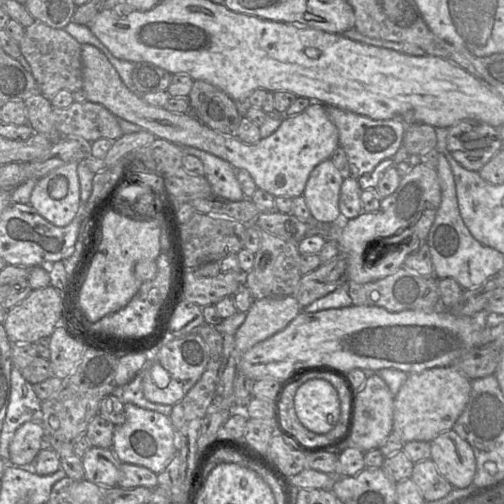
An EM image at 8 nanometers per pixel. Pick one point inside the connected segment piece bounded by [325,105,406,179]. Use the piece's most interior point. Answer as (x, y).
(367, 142)

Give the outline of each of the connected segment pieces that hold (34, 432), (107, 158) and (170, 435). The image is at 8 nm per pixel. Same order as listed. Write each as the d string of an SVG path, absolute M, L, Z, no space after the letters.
M28 421L21 425L9 445L9 463L22 466L31 463L44 445L41 421Z
M145 129L139 132L123 134L113 141L111 148L104 157L95 158L88 155L84 158L85 163L96 174L111 167L131 151L154 142L155 139L155 135Z
M124 404L126 421L114 427L112 450L121 463L146 467L156 474L161 473L176 453L174 446L174 427L169 416Z

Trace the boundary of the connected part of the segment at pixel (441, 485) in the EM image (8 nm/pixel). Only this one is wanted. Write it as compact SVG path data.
M430 458L414 463L411 480L419 488L424 501L441 499L453 489Z

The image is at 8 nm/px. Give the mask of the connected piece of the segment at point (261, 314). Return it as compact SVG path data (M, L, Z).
M294 296L254 300L235 335L237 349L247 352L257 343L283 330L303 308Z

